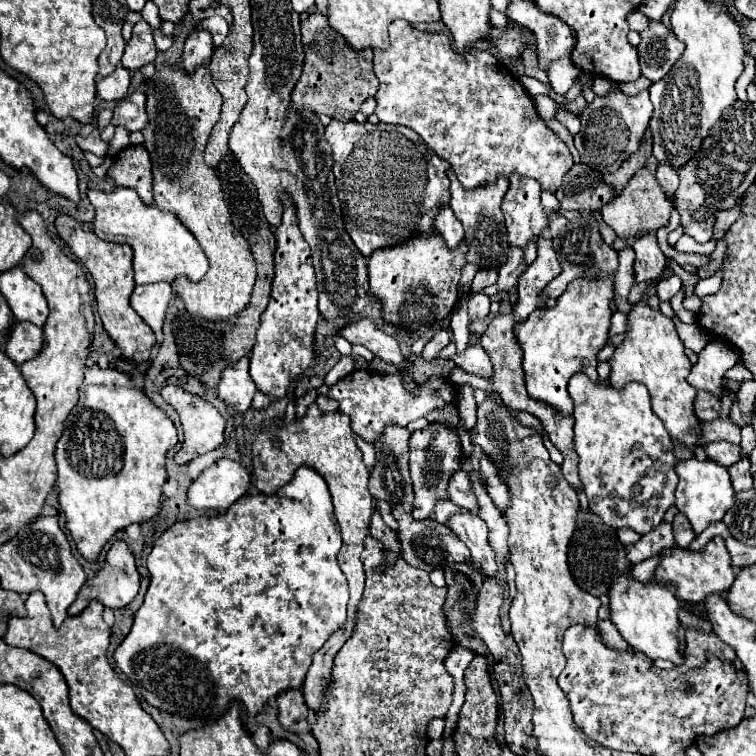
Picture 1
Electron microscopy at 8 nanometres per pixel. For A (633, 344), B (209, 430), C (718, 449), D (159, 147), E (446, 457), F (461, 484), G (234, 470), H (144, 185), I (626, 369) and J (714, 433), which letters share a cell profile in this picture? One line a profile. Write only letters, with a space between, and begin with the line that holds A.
A I
B
C
D
E
F
G
H
J

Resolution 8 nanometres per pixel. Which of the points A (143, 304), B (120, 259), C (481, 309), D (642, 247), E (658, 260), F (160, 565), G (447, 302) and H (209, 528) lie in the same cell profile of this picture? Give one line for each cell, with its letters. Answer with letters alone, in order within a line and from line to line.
A
B
C
D E
F H
G

